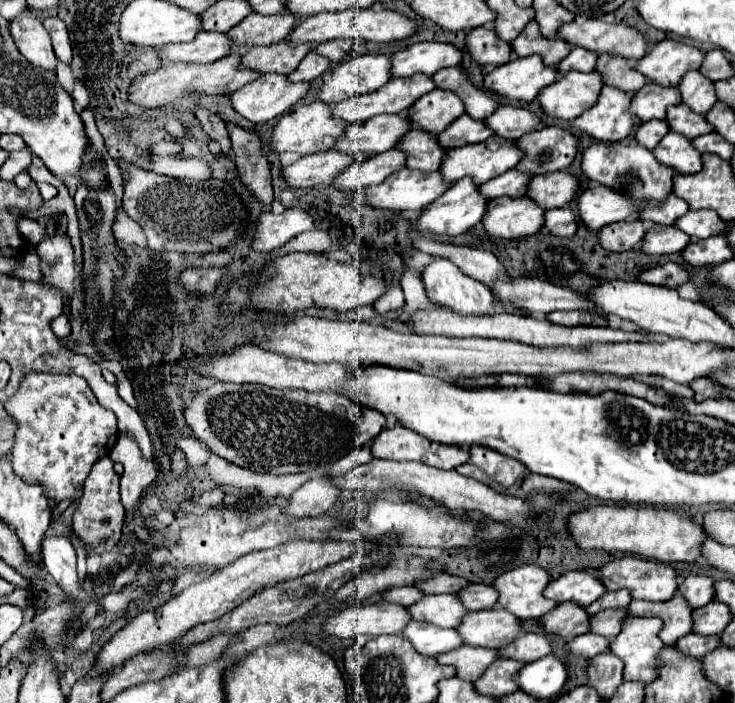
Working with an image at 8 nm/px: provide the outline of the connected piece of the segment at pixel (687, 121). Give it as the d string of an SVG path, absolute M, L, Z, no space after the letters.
M674 105L666 111L666 123L670 125L670 131L682 133L688 139L696 139L700 135L706 135L714 131L714 127L704 119L704 115L692 113L686 109L686 105Z

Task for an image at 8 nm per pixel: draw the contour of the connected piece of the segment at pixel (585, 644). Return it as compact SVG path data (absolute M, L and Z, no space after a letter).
M584 633L584 635L578 635L572 641L568 641L566 647L572 655L578 655L582 659L592 659L592 657L608 651L608 645L610 645L610 639L592 635L592 633Z

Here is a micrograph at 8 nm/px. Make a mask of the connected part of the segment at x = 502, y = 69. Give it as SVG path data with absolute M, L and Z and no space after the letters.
M530 55L496 67L484 77L482 85L498 97L530 103L536 99L538 91L554 83L556 77L556 69L546 67L538 55Z

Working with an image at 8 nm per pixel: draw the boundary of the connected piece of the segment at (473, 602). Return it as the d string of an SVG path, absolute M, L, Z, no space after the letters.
M470 583L468 589L462 589L456 597L462 599L468 611L482 611L482 609L492 609L494 601L498 599L498 591L490 585L474 585Z

